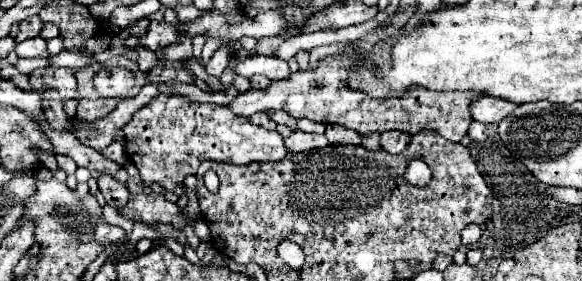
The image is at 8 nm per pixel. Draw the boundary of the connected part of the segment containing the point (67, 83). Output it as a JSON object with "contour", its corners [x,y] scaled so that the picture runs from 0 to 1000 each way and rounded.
{"contour":[[[79,242],[62,249],[52,263],[52,285],[58,299],[58,327],[72,327],[76,306],[100,313],[100,335],[107,356],[117,356],[127,342],[127,249],[120,242]]]}

